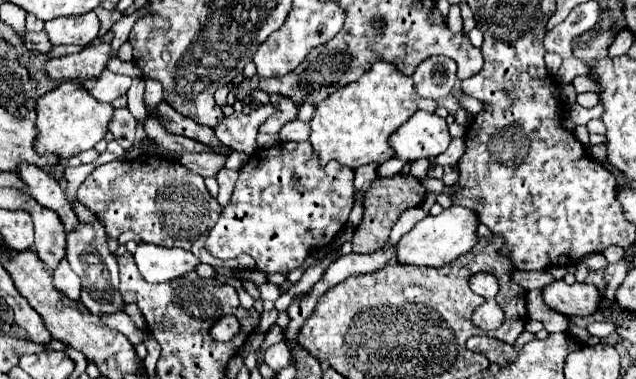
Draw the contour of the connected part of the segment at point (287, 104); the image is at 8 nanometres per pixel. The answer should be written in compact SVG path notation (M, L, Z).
M270 95L270 101L276 107L276 111L264 121L260 133L278 133L288 121L298 117L298 105L292 99L282 95Z

